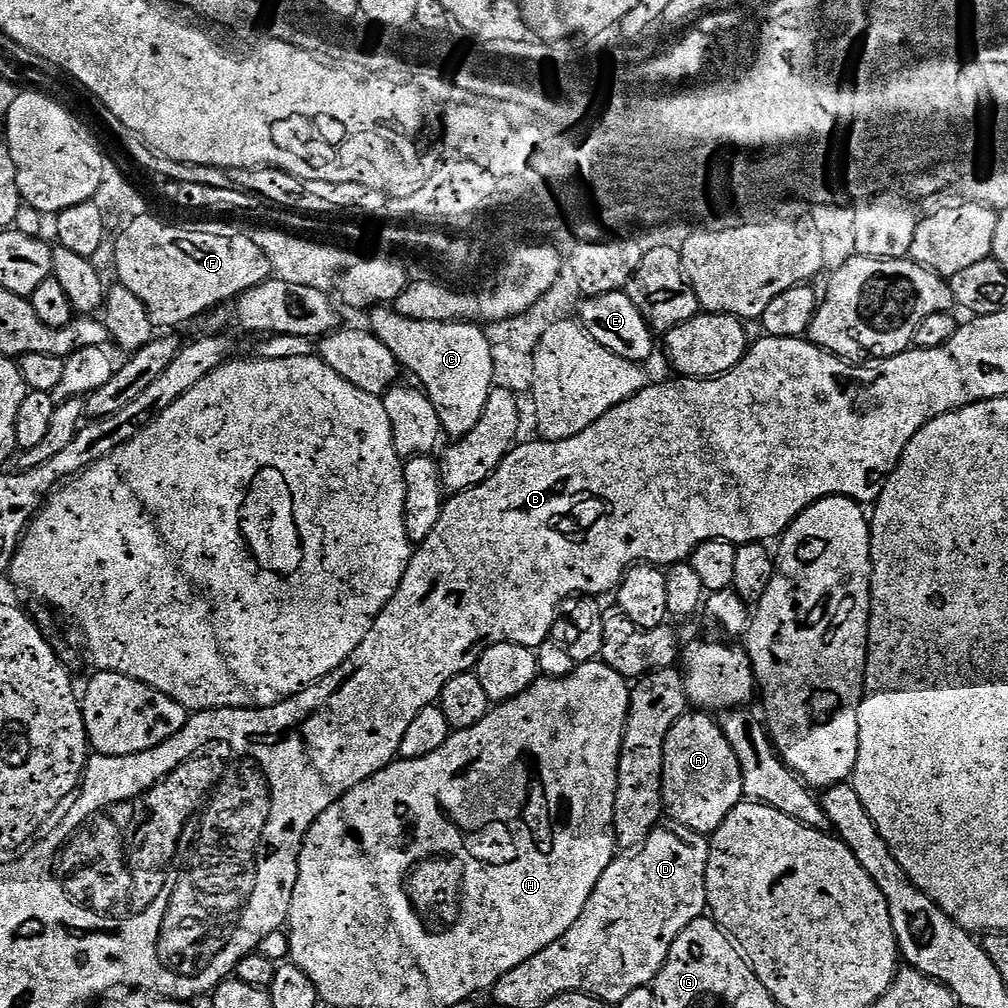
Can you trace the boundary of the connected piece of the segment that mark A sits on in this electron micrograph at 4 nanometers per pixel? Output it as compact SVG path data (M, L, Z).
M700 710L685 714L670 730L664 743L664 807L670 816L672 812L676 824L690 826L695 832L705 834L716 832L718 826L722 826L722 822L726 822L728 815L745 799L744 779L738 758L723 727L717 721L715 724L711 718L711 715Z

